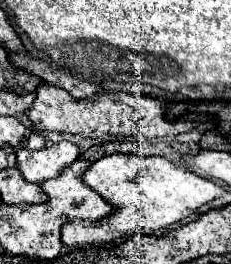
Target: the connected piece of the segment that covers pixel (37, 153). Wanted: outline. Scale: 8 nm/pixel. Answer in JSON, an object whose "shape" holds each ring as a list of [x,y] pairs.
{"shape":[[[71,142],[51,144],[43,150],[17,150],[19,170],[27,182],[45,182],[49,178],[59,176],[67,166],[71,166],[79,158],[81,150]]]}

